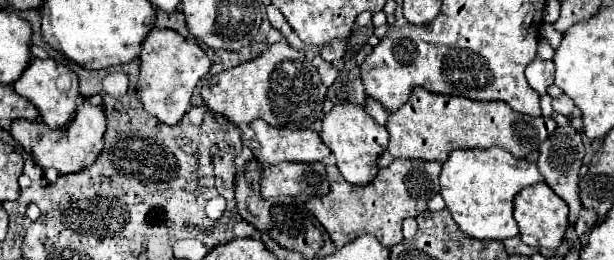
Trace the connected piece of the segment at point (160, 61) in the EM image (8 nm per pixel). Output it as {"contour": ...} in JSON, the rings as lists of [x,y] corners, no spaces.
{"contour":[[[152,28],[146,40],[142,42],[142,52],[140,52],[138,94],[144,110],[156,116],[164,124],[178,124],[182,116],[188,112],[190,96],[196,84],[210,70],[210,66],[212,66],[210,58],[198,44],[188,42],[174,30]]]}

